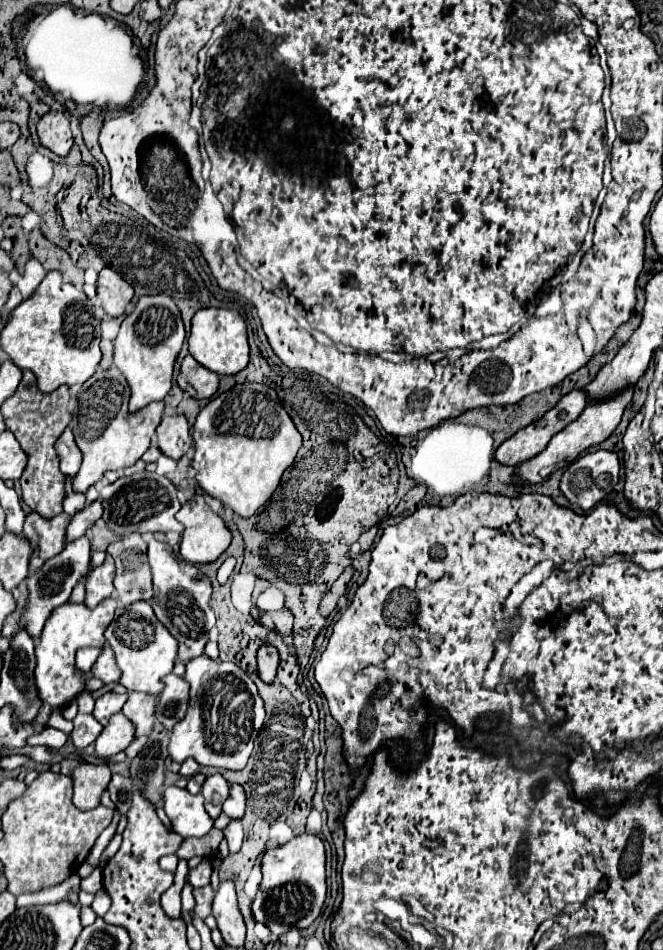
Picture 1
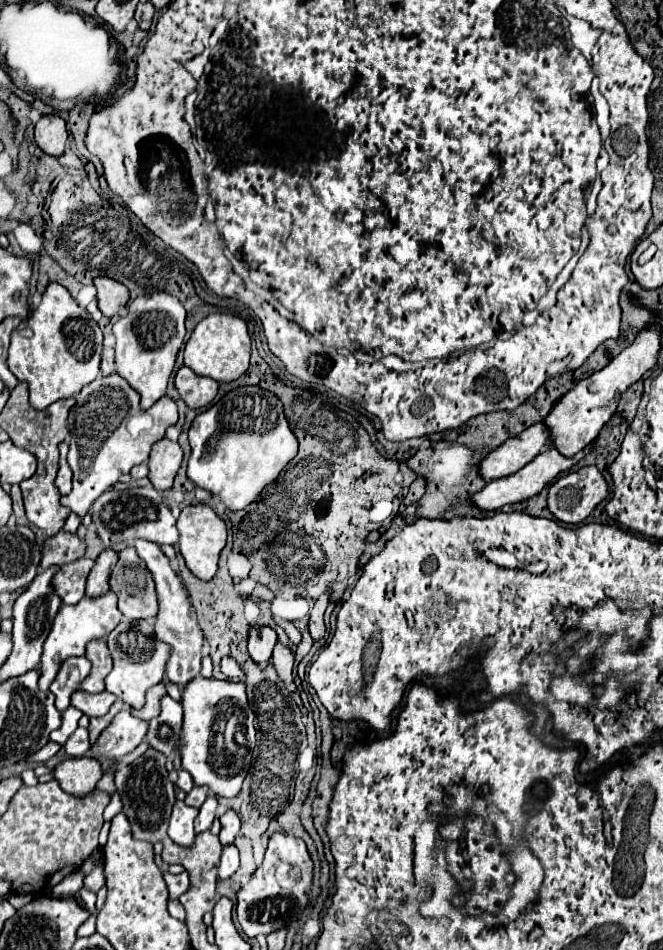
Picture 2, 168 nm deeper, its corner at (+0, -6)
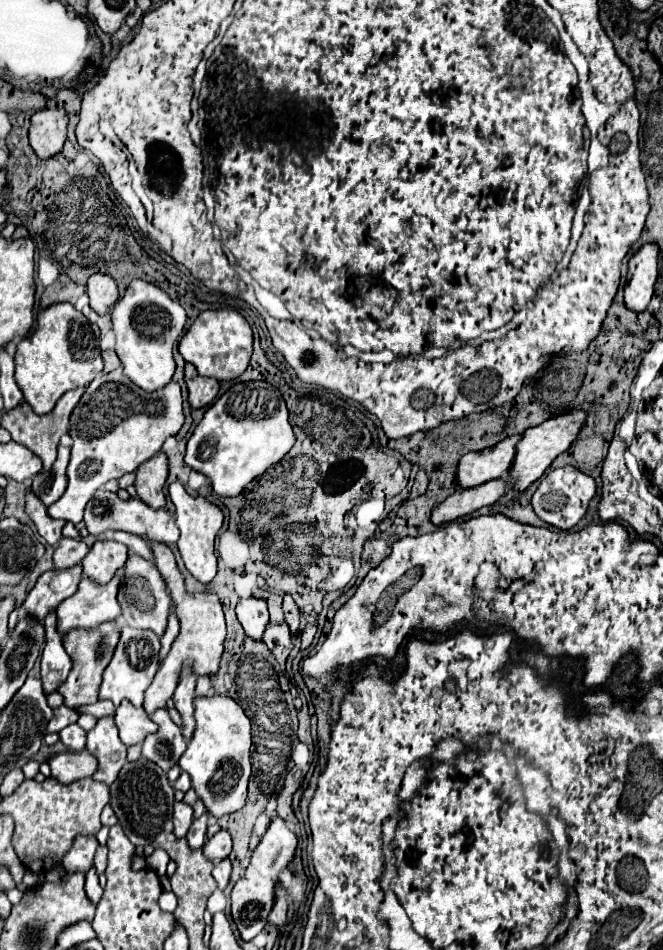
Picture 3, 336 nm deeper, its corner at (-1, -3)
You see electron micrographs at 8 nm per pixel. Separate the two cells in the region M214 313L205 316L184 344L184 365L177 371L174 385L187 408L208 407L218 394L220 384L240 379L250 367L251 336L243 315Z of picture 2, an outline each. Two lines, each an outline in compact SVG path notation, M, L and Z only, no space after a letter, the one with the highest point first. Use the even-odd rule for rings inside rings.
M214 313L205 316L184 344L184 365L200 377L210 377L219 384L240 379L250 367L251 336L243 315Z
M183 365L176 373L174 385L187 408L208 407L218 394L220 384L210 377L200 377Z

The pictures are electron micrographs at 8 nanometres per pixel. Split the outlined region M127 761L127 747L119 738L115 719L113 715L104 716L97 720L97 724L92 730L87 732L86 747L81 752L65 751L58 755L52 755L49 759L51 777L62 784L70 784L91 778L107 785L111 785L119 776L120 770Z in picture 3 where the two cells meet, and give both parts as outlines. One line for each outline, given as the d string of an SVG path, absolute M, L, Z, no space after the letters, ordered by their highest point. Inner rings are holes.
M113 715L98 719L94 728L87 732L85 749L98 760L92 779L107 785L116 781L127 761L127 747L119 738Z
M86 749L81 752L65 751L52 755L49 759L51 777L66 785L83 778L91 778L98 768L96 759Z

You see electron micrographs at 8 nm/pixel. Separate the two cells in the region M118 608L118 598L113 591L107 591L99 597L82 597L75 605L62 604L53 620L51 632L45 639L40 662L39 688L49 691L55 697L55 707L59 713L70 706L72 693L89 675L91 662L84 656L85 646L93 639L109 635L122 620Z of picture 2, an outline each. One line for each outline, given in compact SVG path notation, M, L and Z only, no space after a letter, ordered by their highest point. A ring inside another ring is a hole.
M107 591L99 597L82 597L75 605L62 604L53 620L51 632L45 639L44 650L40 662L39 688L49 691L52 680L63 660L71 656L84 656L85 646L93 639L100 639L109 635L122 620L118 608L118 598L113 591Z
M71 656L60 664L55 680L52 680L49 686L49 692L55 697L55 707L59 713L63 714L70 706L72 693L78 691L90 669L91 662L85 656Z

